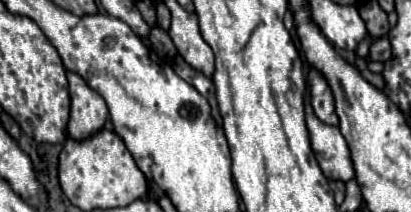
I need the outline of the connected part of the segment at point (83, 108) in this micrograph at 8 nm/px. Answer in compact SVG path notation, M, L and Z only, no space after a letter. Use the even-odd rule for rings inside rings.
M68 72L72 112L68 120L68 136L72 140L86 140L104 128L108 120L106 102L94 92L78 74Z

